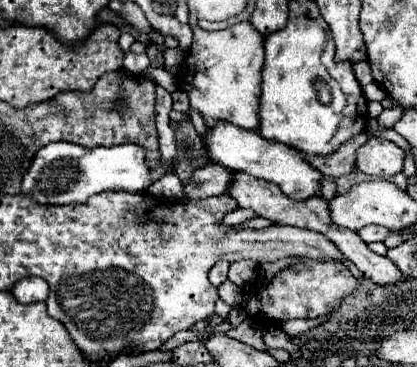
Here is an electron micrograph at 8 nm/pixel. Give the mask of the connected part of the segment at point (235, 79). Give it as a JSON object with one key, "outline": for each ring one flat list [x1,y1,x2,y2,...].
{"outline":[[192,16,188,24,194,40,184,58,182,74,178,76,178,88,190,96,190,106,204,116,206,126,214,126,216,120,226,120,240,128,256,130,260,72,264,64,264,36,258,34,248,20,218,32,202,30]]}

